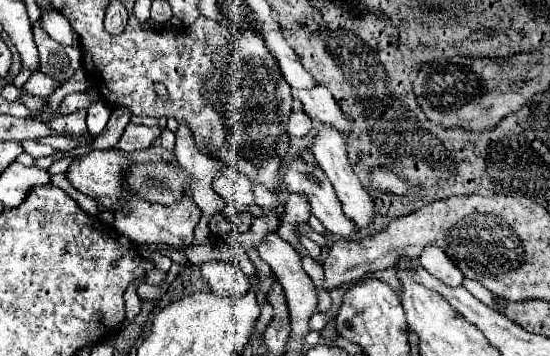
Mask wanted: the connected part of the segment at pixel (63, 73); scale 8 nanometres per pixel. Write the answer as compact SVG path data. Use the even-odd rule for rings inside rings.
M42 19L32 25L34 41L40 55L40 71L56 81L68 81L76 69L82 67L80 49L58 45L46 31L42 29Z

